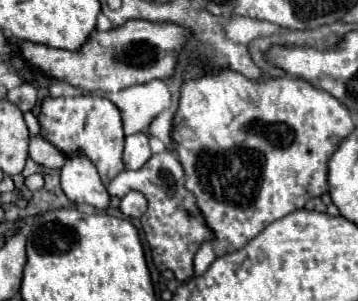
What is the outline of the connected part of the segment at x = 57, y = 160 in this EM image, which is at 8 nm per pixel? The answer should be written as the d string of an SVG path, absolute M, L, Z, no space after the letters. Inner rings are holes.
M25 113L25 123L29 127L31 133L31 145L29 145L29 157L35 163L41 163L45 167L53 167L53 169L61 169L65 163L65 155L51 143L47 143L47 139L43 139L41 135L41 127L39 121L33 113Z

